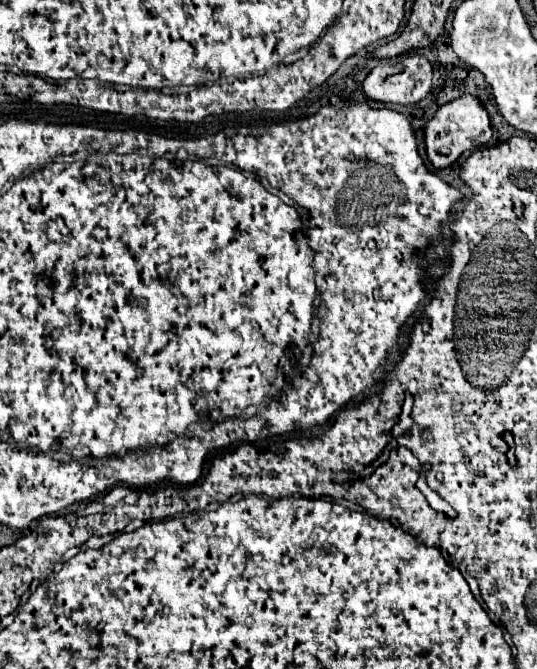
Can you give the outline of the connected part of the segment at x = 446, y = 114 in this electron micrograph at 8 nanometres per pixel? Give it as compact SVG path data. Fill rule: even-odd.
M464 94L452 102L444 104L442 108L438 108L434 118L424 128L424 140L426 140L428 160L432 162L432 166L434 168L446 168L452 162L456 162L466 150L486 146L492 140L490 116L488 116L484 104L480 102L478 96Z

